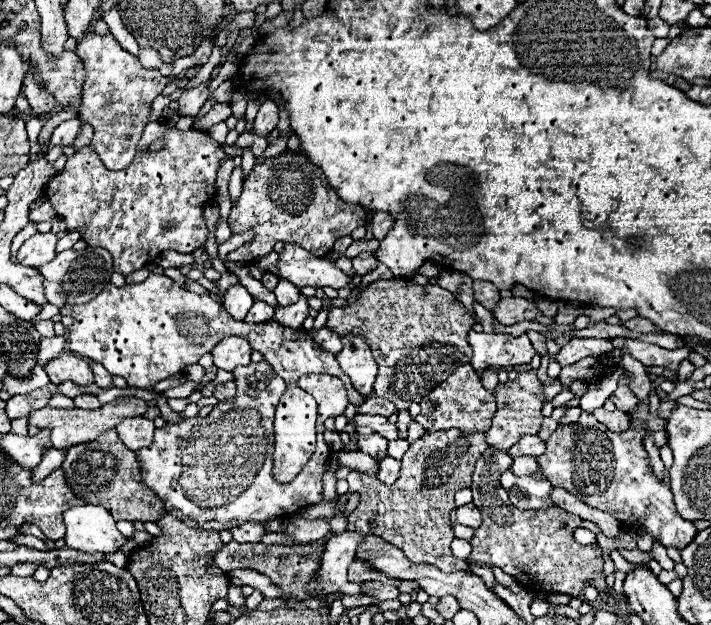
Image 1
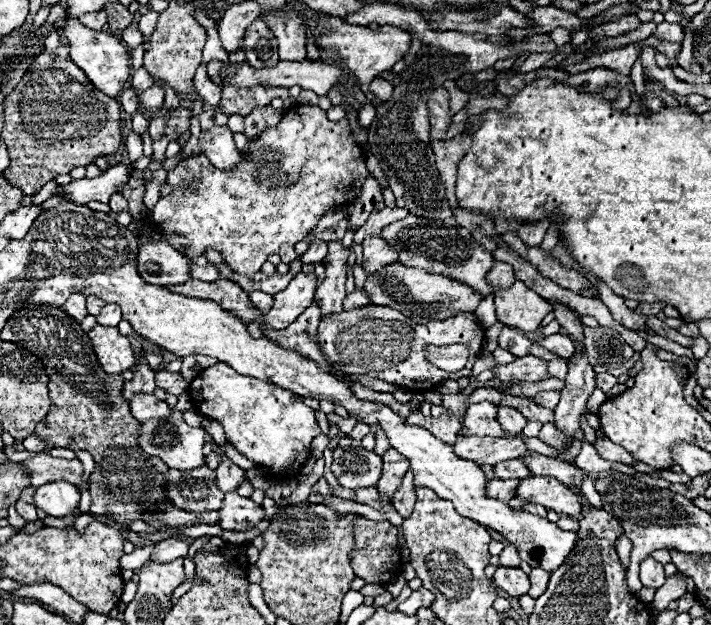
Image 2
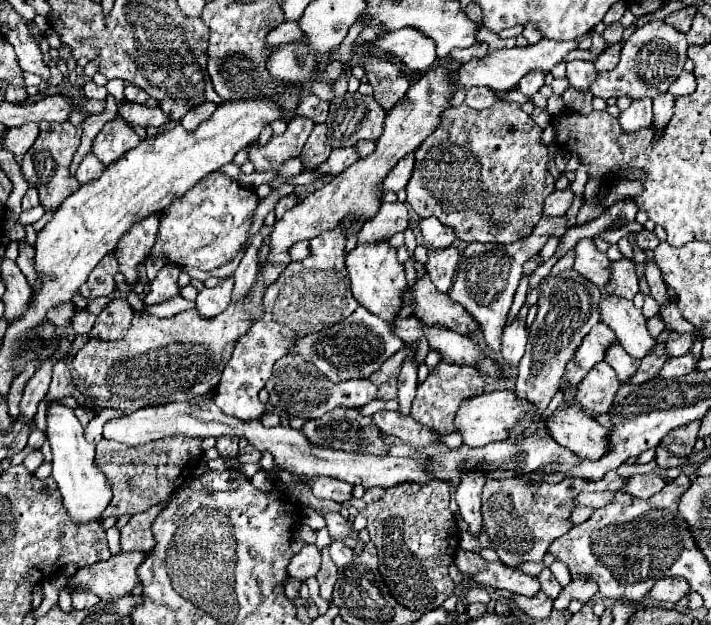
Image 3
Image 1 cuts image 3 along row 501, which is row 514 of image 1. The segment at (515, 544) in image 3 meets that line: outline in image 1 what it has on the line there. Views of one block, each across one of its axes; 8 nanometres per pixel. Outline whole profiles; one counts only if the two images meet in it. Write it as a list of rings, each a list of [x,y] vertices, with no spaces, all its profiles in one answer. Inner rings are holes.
[[[488,448],[486,452],[482,452],[482,456],[476,460],[476,470],[472,476],[472,492],[474,492],[474,506],[480,508],[482,512],[482,526],[476,528],[474,538],[470,540],[472,544],[472,554],[466,558],[472,564],[486,564],[486,566],[498,566],[502,568],[506,574],[516,576],[516,580],[532,590],[532,592],[548,592],[548,594],[568,594],[568,596],[578,596],[584,582],[590,580],[592,586],[596,586],[598,590],[606,590],[608,586],[604,582],[602,576],[602,554],[600,554],[600,546],[590,544],[578,544],[574,540],[574,530],[582,524],[582,520],[562,508],[548,508],[548,510],[518,510],[510,504],[508,500],[508,492],[498,484],[498,472],[506,472],[510,468],[510,464],[514,462],[514,458],[504,452],[504,450],[494,450]]]

